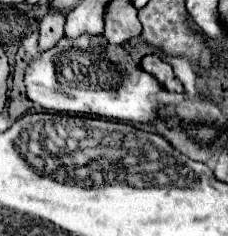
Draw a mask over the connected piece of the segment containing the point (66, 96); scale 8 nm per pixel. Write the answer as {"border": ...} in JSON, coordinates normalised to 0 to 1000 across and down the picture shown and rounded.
{"border":[[[368,144],[316,178],[272,161],[237,203],[184,220],[132,263],[105,356],[114,356],[114,407],[140,432],[263,483],[439,492],[439,500],[482,500],[482,508],[509,500],[509,508],[553,508],[553,517],[675,517],[693,500],[693,441],[658,432],[649,407],[711,381],[702,356],[675,339],[675,322],[658,322],[605,271],[588,271],[570,229],[535,195],[465,186],[447,153]]]}

